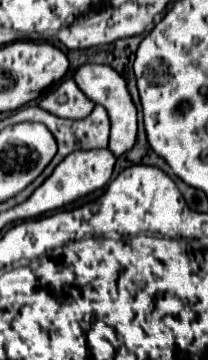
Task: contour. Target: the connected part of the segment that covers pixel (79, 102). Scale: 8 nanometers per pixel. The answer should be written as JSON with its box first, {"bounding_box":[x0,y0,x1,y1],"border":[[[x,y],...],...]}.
{"bounding_box":[38,80,94,120],"border":[[[64,80],[38,106],[44,108],[50,114],[56,114],[56,116],[62,116],[62,118],[80,120],[80,118],[86,118],[92,112],[94,102],[88,100],[82,94],[82,90],[76,86],[74,80]]]}

